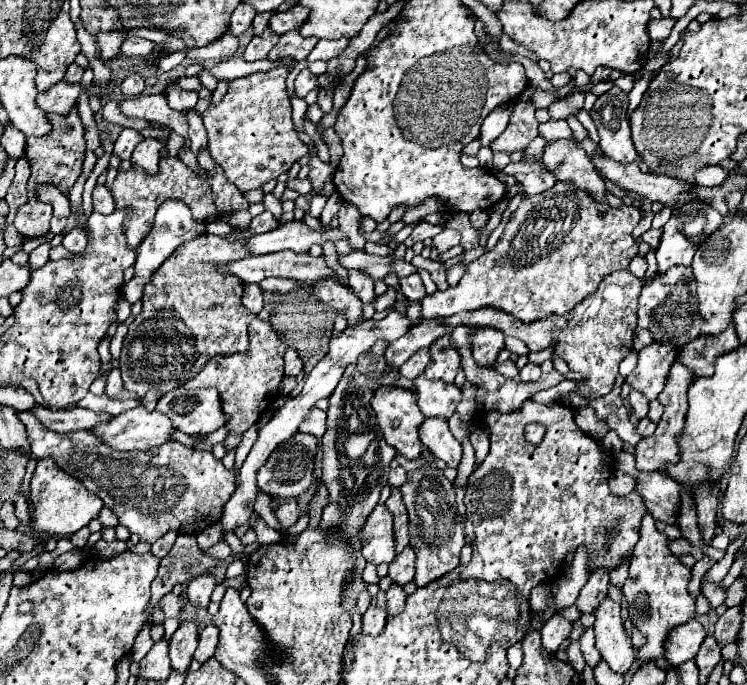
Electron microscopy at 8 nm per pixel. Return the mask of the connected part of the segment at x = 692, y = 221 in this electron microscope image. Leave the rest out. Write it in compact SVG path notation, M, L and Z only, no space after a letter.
M702 200L696 202L696 204L684 204L684 208L676 208L672 212L672 218L662 228L662 238L660 238L660 244L658 244L658 250L656 250L658 272L664 274L670 266L676 266L676 264L690 266L694 252L718 228L720 222L722 222L722 214Z

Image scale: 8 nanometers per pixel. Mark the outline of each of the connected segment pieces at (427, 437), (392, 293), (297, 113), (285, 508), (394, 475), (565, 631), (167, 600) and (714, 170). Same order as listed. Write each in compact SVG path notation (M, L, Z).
M426 418L420 424L420 440L422 444L440 460L444 460L448 466L458 468L460 458L462 458L462 446L460 442L452 436L448 428L448 420L440 418Z
M390 286L390 288L376 300L376 310L378 310L378 312L384 312L384 310L390 308L394 302L396 302L396 290Z
M292 94L292 118L294 118L294 126L298 132L304 132L304 114L306 114L306 108L308 104L304 102L304 98L300 98L298 94Z
M286 500L286 502L280 504L278 508L274 508L274 512L276 512L278 522L280 522L284 528L294 526L294 524L298 522L298 518L300 518L300 510L298 510L296 500Z
M396 460L390 464L390 480L388 482L396 488L400 488L406 482L406 470Z
M554 614L544 626L542 626L542 646L548 652L556 652L558 646L568 638L572 630L572 622L562 618L560 614Z
M168 592L162 600L160 600L160 608L164 612L166 618L178 618L180 610L182 610L182 602L180 602L180 596L176 596L174 592Z
M708 166L708 168L700 170L700 172L696 172L696 184L700 184L700 186L718 186L718 184L722 184L726 180L726 176L728 176L726 168Z

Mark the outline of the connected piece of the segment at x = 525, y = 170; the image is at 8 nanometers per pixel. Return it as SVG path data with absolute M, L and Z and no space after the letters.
M526 162L508 164L502 172L512 174L524 186L526 196L540 194L556 184L556 178L550 172L546 172L540 162L536 162L536 164L526 164Z

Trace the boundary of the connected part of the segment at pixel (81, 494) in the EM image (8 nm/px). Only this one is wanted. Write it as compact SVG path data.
M42 458L38 460L38 466L34 470L34 476L30 480L30 494L28 500L32 504L32 518L30 518L30 528L34 532L50 534L50 536L72 536L80 528L88 526L92 518L98 516L100 508L104 506L102 500L88 492L82 482L76 478L68 476L60 468L54 466L52 458Z

